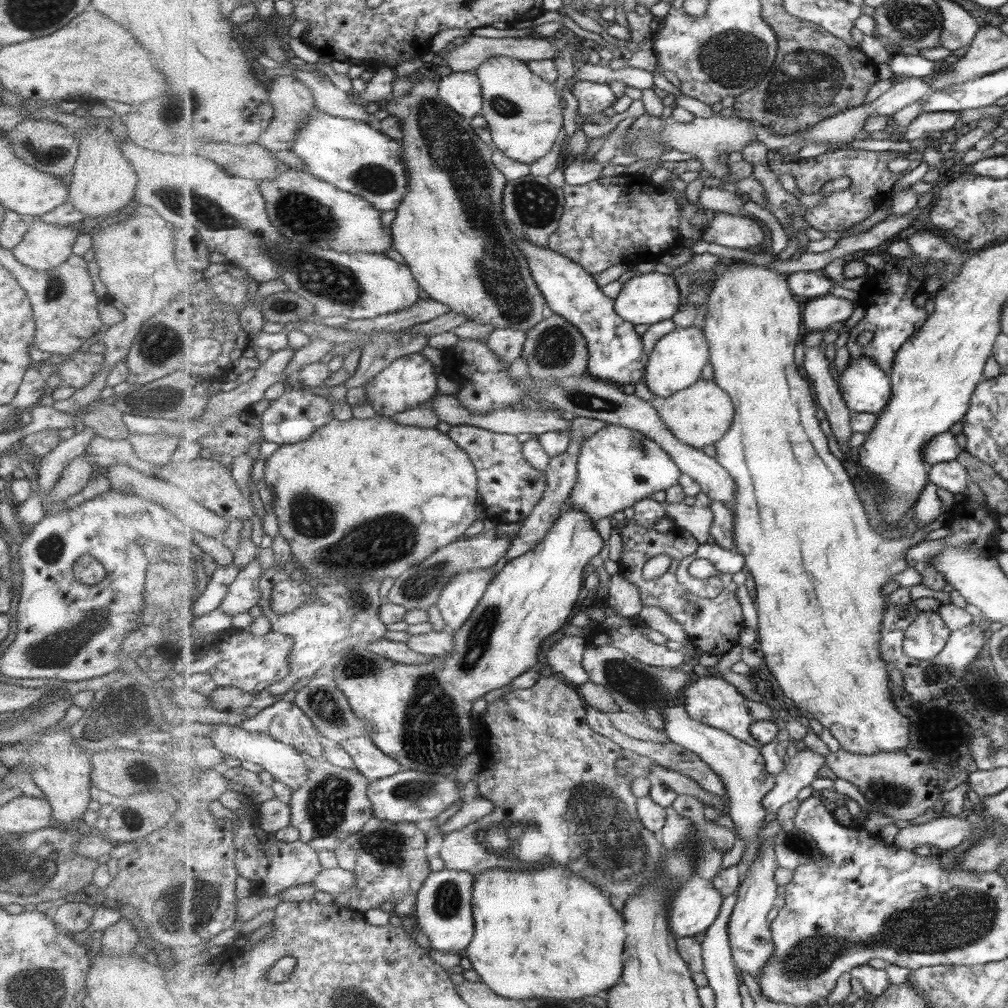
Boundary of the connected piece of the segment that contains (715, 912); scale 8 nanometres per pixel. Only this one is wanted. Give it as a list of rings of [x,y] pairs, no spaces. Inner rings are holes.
[[[701,876],[679,883],[669,906],[670,929],[677,937],[706,932],[718,919],[724,900],[713,882]]]

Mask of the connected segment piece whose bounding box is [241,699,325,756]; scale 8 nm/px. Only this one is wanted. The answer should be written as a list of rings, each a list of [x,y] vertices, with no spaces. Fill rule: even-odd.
[[[278,700],[241,724],[249,732],[267,734],[310,756],[323,756],[325,747],[310,716],[294,701]]]

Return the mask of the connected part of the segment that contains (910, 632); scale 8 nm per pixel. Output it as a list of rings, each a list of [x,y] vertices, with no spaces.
[[[938,610],[921,611],[906,630],[904,651],[911,658],[931,660],[941,654],[951,634]]]

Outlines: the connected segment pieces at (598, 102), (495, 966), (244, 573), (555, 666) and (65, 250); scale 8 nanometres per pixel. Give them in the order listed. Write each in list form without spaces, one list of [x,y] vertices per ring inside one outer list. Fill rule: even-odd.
[[[576,81],[571,89],[578,100],[578,114],[587,118],[591,114],[609,113],[611,106],[617,102],[617,96],[609,88],[609,83]]]
[[[553,865],[537,871],[509,871],[506,869],[489,869],[485,873],[475,875],[473,888],[473,912],[475,921],[475,934],[472,943],[466,948],[467,958],[472,964],[472,969],[481,977],[482,982],[499,996],[512,998],[513,1000],[533,1000],[533,998],[559,998],[559,1000],[577,1000],[585,996],[603,996],[611,986],[619,984],[623,976],[623,964],[625,964],[626,944],[626,920],[623,913],[619,914],[609,896],[603,896],[603,892],[587,884],[583,877],[575,876],[569,867],[565,865]]]
[[[255,559],[251,564],[241,568],[234,578],[229,594],[223,599],[220,609],[232,616],[249,612],[253,606],[258,606],[261,600],[260,578],[265,574],[261,562]]]
[[[563,636],[547,650],[545,662],[553,674],[564,681],[575,686],[585,684],[590,680],[590,674],[582,663],[587,646],[585,637]]]
[[[35,218],[10,251],[14,259],[25,268],[47,272],[66,261],[77,235],[79,232],[71,225],[45,224]]]

